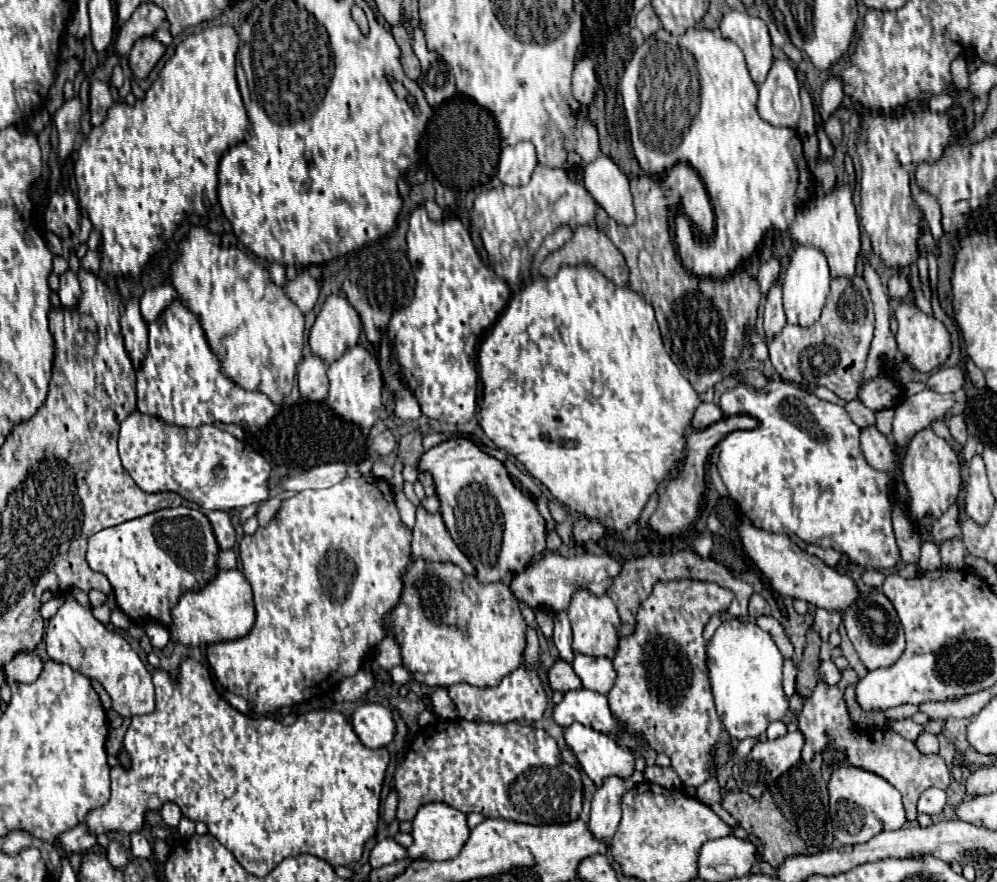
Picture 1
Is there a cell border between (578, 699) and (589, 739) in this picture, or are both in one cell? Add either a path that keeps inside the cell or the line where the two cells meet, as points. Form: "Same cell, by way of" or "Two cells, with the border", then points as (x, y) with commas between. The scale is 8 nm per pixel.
Two cells, with the border (565, 728), (578, 722), (583, 724), (583, 726), (597, 730), (597, 732), (604, 732), (614, 736), (615, 740), (623, 748), (634, 751)

